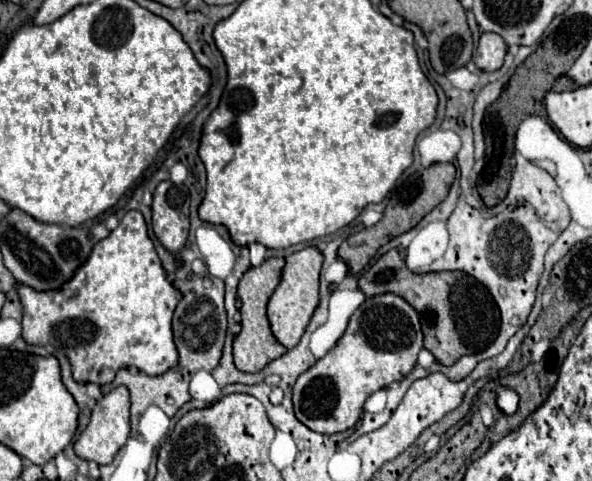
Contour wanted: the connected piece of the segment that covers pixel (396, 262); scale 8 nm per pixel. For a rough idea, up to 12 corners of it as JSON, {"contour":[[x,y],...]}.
{"contour":[[397,250],[361,276],[365,296],[403,296],[425,348],[451,366],[469,354],[451,320],[455,272],[413,274]]}

